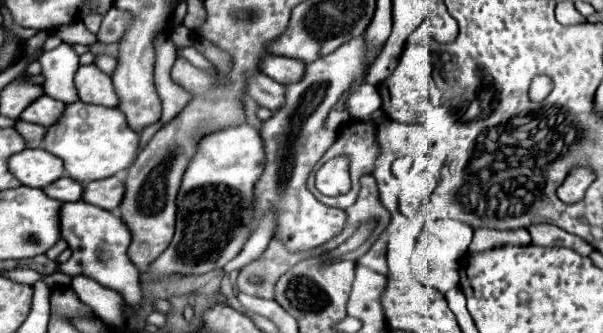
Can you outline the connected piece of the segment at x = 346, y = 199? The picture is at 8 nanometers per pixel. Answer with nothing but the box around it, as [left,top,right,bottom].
[307,118,381,210]

